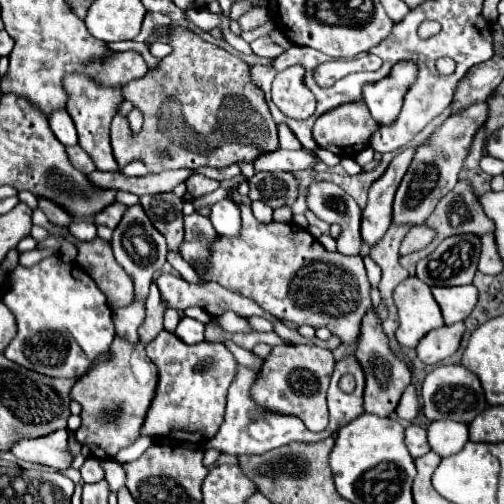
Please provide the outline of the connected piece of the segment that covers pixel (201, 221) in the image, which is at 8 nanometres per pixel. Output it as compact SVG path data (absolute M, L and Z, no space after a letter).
M192 213L184 217L184 229L186 229L186 235L180 247L180 255L190 265L198 265L198 261L206 261L206 257L210 257L210 241L218 237L210 219L198 213Z

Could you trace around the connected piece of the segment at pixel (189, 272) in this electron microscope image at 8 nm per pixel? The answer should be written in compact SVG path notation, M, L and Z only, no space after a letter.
M168 253L168 263L186 279L186 281L190 281L190 283L196 283L196 285L200 285L200 281L198 281L198 275L194 273L194 269L180 257L180 255L174 255L174 253Z

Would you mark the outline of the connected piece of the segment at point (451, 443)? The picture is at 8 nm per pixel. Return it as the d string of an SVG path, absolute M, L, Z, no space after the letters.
M434 421L428 427L428 443L442 459L458 453L468 441L468 425L456 421Z

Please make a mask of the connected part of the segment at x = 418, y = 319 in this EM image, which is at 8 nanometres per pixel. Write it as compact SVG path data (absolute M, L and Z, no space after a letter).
M408 277L392 293L398 311L396 341L402 347L416 347L418 341L444 325L438 303L434 301L430 287L418 277Z

